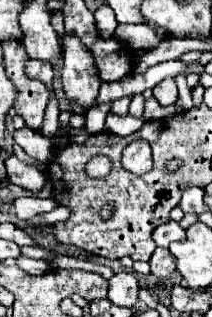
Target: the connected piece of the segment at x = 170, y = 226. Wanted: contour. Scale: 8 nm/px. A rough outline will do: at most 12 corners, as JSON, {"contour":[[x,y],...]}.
{"contour":[[176,221],[154,229],[152,237],[158,247],[184,241],[186,233]]}

